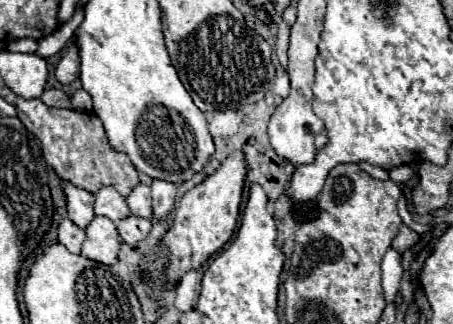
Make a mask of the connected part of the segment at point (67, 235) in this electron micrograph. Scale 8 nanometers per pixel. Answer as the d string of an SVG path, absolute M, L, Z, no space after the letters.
M65 218L61 224L59 224L59 230L57 230L57 238L59 242L73 254L79 254L81 252L81 244L85 240L85 230L81 230L77 224L73 224L69 218Z

